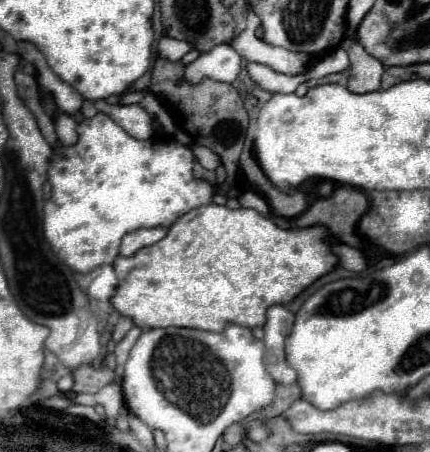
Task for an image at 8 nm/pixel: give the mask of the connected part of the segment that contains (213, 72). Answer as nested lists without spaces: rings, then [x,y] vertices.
[[[220,44],[186,66],[186,82],[200,82],[202,78],[212,78],[218,82],[234,82],[240,70],[242,56],[234,50],[234,46]]]

